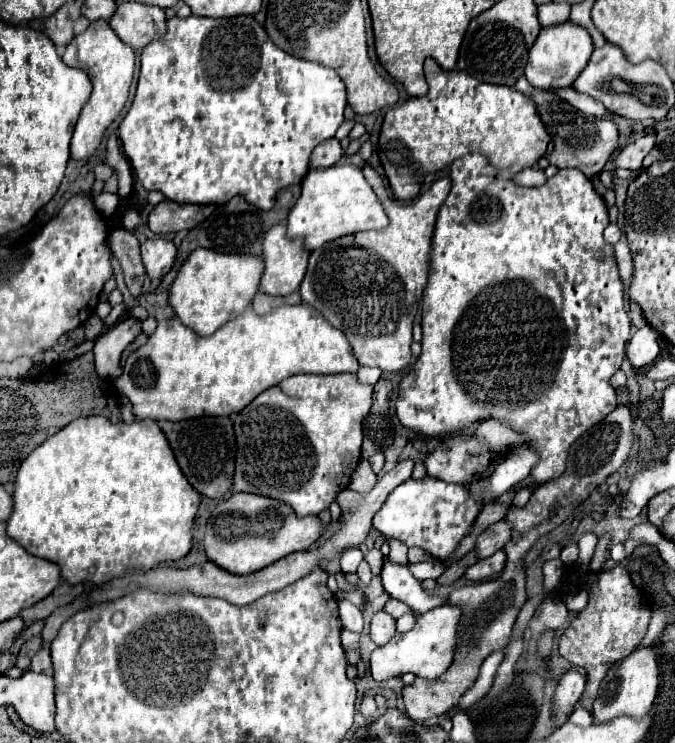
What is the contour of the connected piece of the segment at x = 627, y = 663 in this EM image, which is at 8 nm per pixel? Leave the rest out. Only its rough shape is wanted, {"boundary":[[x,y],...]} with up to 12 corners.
{"boundary":[[651,648],[613,664],[591,710],[593,722],[641,720],[657,696]]}

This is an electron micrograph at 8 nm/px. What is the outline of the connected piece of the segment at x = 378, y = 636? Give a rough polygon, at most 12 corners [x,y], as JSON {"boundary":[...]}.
{"boundary":[[377,612],[371,620],[371,640],[387,644],[395,636],[395,618]]}

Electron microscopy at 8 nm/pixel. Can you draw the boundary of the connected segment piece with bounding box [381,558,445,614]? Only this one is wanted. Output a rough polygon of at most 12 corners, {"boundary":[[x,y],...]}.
{"boundary":[[383,558],[383,588],[417,614],[445,598],[429,594],[407,566]]}

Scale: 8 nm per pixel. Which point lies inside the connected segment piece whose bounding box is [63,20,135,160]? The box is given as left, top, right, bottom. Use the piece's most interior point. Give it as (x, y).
(109, 62)

